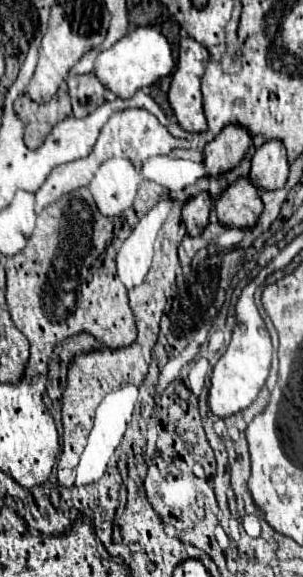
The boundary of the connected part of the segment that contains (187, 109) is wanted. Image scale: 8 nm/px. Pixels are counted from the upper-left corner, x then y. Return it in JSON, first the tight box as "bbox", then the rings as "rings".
{"bbox":[169,37,209,133],"rings":[[[191,37],[181,39],[179,63],[177,63],[177,71],[173,73],[173,81],[171,81],[171,89],[169,89],[169,103],[173,107],[179,125],[189,133],[205,133],[207,131],[207,121],[205,121],[203,105],[201,105],[201,77],[205,73],[207,61],[209,61],[209,53],[201,43],[197,43]]]}

